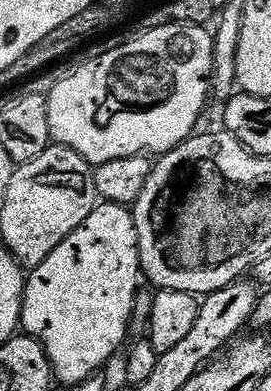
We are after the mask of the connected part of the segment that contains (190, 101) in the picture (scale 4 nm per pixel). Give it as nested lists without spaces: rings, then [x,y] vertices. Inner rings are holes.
[[[166,25],[140,34],[116,49],[108,48],[101,59],[84,60],[80,69],[72,68],[71,74],[46,96],[52,142],[77,151],[92,167],[109,163],[109,159],[125,159],[138,153],[162,155],[176,149],[200,128],[199,120],[207,109],[207,99],[212,96],[215,39],[210,28]]]

